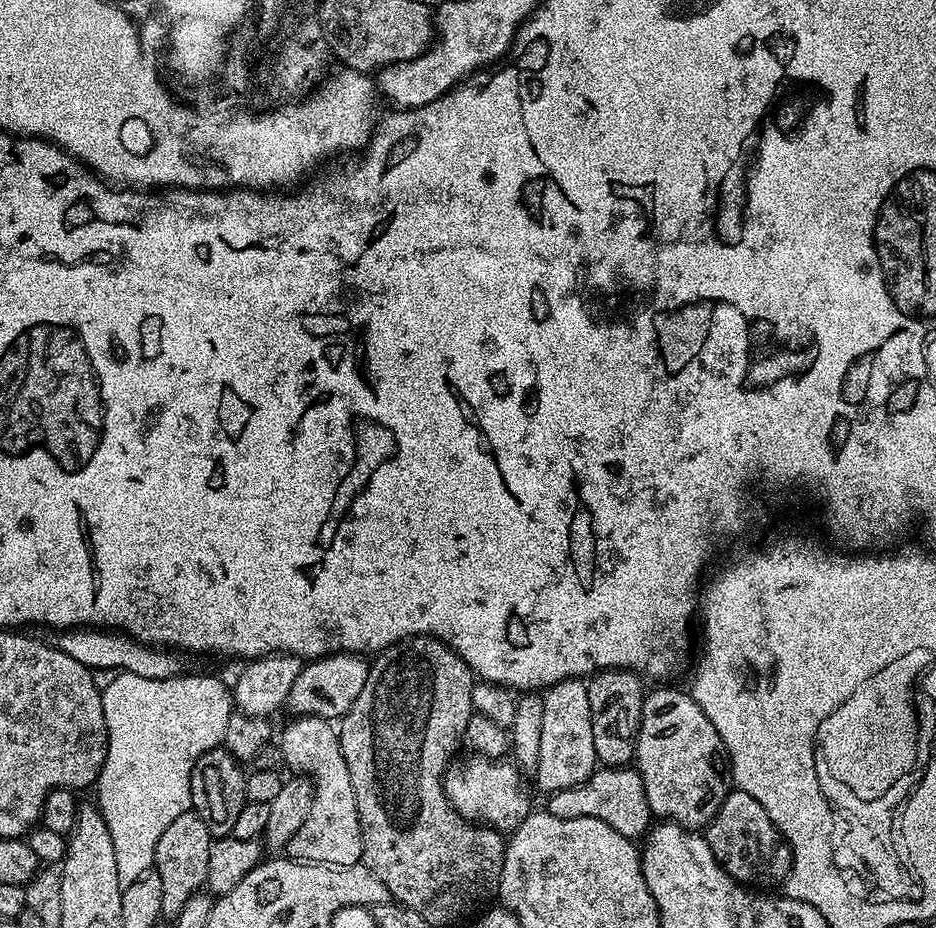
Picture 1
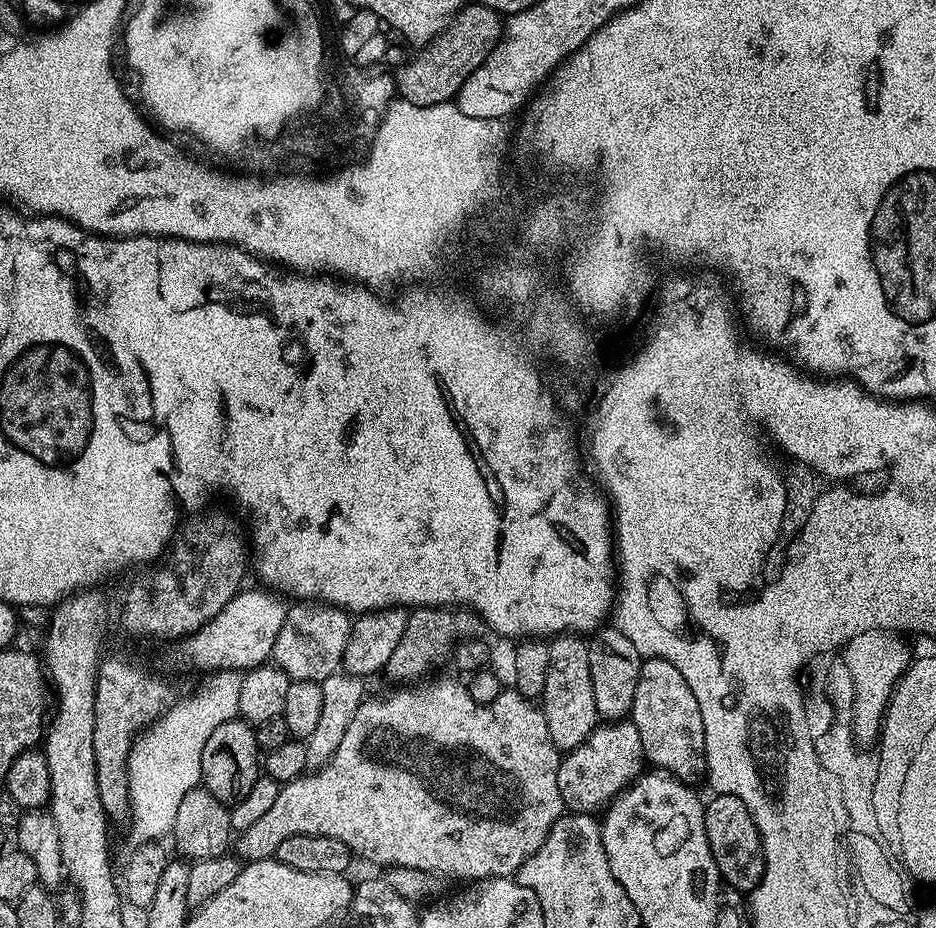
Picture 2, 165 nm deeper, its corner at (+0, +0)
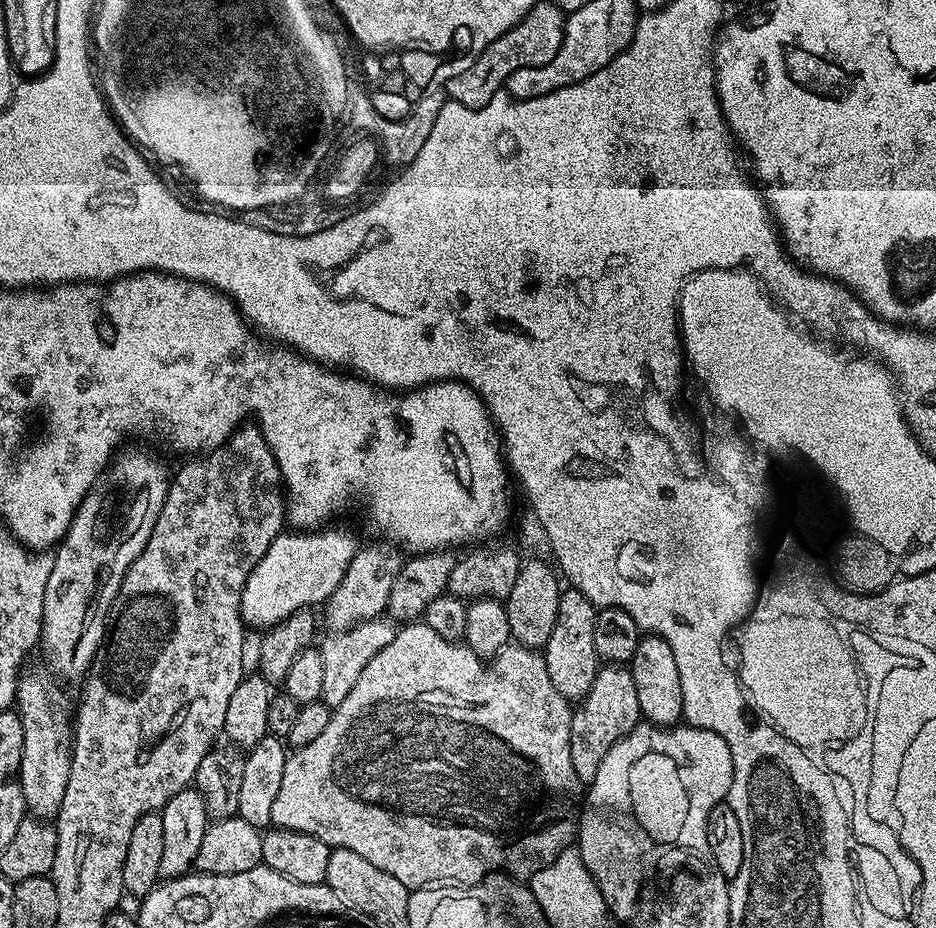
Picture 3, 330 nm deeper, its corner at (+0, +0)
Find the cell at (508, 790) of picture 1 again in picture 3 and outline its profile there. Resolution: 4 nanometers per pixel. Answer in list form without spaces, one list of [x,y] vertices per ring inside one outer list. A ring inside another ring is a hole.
[[[423,622],[405,623],[397,631],[394,642],[390,642],[390,646],[382,646],[382,650],[378,650],[378,654],[374,654],[374,658],[370,658],[370,662],[366,662],[366,670],[362,670],[362,675],[358,678],[358,686],[354,686],[354,690],[350,690],[350,694],[346,694],[345,700],[332,709],[332,717],[330,722],[326,722],[326,730],[322,730],[322,734],[318,734],[318,738],[314,738],[314,742],[309,742],[307,746],[295,749],[289,755],[286,770],[282,774],[282,783],[278,789],[278,798],[274,802],[272,824],[278,828],[298,830],[302,834],[322,838],[322,842],[326,842],[331,849],[354,850],[354,854],[366,858],[366,862],[378,866],[378,870],[386,870],[386,874],[394,874],[394,878],[398,878],[398,882],[402,882],[402,886],[406,886],[409,890],[429,886],[479,884],[480,881],[493,874],[503,874],[521,882],[527,881],[538,870],[550,866],[550,862],[554,862],[554,858],[558,858],[558,854],[562,854],[564,849],[569,847],[578,836],[578,813],[582,808],[582,785],[578,774],[574,774],[574,762],[570,759],[570,722],[572,721],[573,711],[574,708],[570,701],[562,694],[558,694],[554,682],[550,682],[550,673],[546,671],[546,662],[539,651],[523,648],[521,644],[509,642],[496,657],[485,662],[481,660],[478,654],[474,654],[474,650],[470,650],[467,644],[442,638],[442,634],[436,634],[434,630],[430,630],[430,626],[426,626]]]

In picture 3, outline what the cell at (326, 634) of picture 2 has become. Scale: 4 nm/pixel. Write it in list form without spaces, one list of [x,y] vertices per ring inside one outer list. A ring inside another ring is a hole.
[[[384,546],[388,548],[364,548],[361,547],[342,582],[338,582],[338,590],[330,594],[330,598],[323,605],[322,620],[329,624],[333,633],[344,632],[347,628],[353,628],[363,620],[375,620],[387,609],[390,598],[390,586],[394,586],[394,578],[398,578],[400,567],[404,565],[405,557],[401,549],[396,546]]]

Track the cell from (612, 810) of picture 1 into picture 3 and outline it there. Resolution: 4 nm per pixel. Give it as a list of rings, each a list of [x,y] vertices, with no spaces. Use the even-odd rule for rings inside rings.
[[[610,663],[597,667],[594,686],[590,686],[584,699],[575,705],[570,722],[570,759],[574,762],[574,774],[578,774],[581,785],[591,784],[594,774],[598,774],[598,766],[602,766],[602,758],[610,754],[610,746],[614,746],[614,742],[630,734],[630,730],[634,730],[641,720],[638,690],[634,690],[631,667]]]

